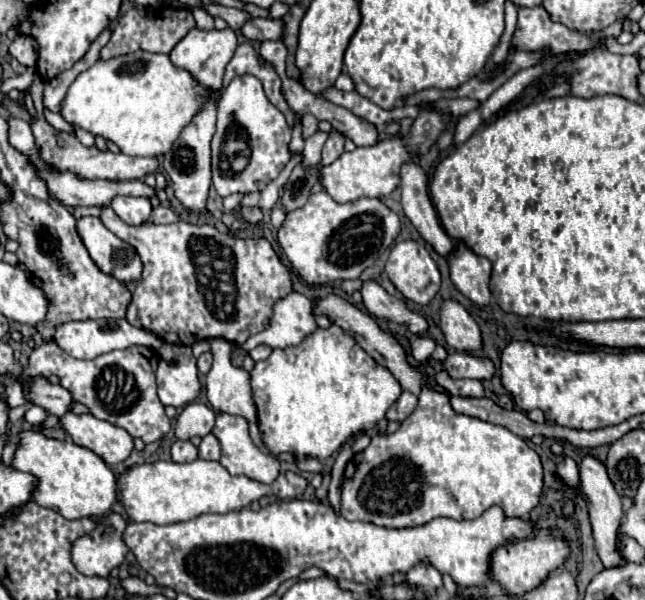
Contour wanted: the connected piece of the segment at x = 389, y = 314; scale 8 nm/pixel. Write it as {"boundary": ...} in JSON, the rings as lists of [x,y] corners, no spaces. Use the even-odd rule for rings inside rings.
{"boundary":[[[366,281],[360,293],[364,297],[364,307],[368,309],[370,315],[392,323],[400,323],[408,327],[408,331],[414,335],[422,335],[428,331],[428,321],[422,315],[408,309],[408,305],[400,303],[396,297],[388,295],[380,285]]]}

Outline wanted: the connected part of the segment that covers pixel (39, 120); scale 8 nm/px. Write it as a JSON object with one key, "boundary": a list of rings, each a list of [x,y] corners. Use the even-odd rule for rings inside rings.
{"boundary":[[[42,113],[30,121],[32,133],[36,137],[36,143],[42,151],[42,159],[50,163],[52,167],[60,171],[74,171],[80,177],[86,179],[108,179],[108,181],[134,181],[134,179],[144,179],[150,173],[158,171],[158,159],[156,157],[130,157],[124,153],[112,153],[112,151],[100,151],[96,145],[94,147],[84,147],[74,133],[64,133],[56,131]]]}

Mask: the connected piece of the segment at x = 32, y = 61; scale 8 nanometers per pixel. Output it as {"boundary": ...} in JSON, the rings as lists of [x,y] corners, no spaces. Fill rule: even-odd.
{"boundary":[[[20,35],[12,41],[10,45],[10,55],[14,59],[18,59],[22,65],[34,69],[36,67],[36,59],[38,59],[38,53],[36,53],[36,39],[34,37],[28,37],[28,35]]]}

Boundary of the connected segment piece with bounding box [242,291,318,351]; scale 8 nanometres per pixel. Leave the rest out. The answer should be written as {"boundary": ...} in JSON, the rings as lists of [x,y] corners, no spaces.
{"boundary":[[[292,291],[288,297],[284,297],[276,303],[270,327],[264,329],[262,333],[250,337],[242,347],[246,351],[252,351],[260,343],[264,343],[272,349],[298,345],[304,337],[314,333],[316,327],[318,325],[310,313],[310,299]]]}

